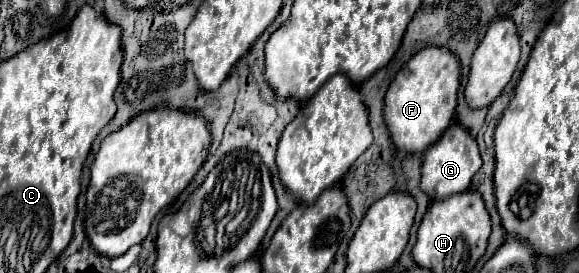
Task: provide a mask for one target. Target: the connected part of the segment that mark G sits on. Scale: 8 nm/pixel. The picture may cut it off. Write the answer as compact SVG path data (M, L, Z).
M453 124L447 128L447 132L425 150L423 154L423 176L421 176L421 190L429 194L433 200L443 200L447 196L465 192L471 184L473 174L481 168L481 156L477 150L475 138L461 126Z

